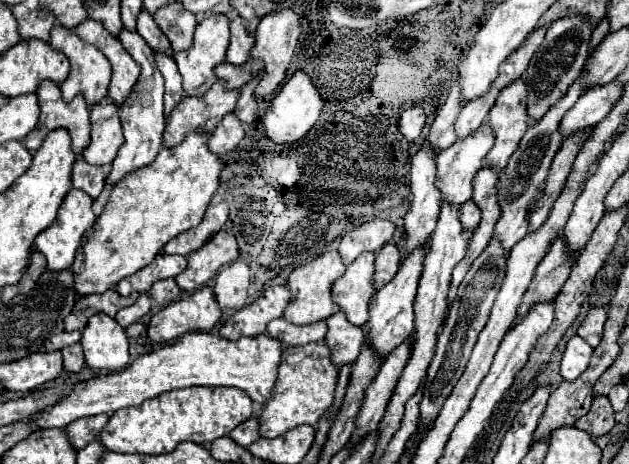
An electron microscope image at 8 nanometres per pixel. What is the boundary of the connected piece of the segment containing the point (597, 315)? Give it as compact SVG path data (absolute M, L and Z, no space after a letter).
M591 308L589 314L585 316L583 324L579 326L577 334L579 334L585 342L589 342L593 348L597 348L599 342L601 342L601 336L603 336L605 320L607 320L605 308Z

